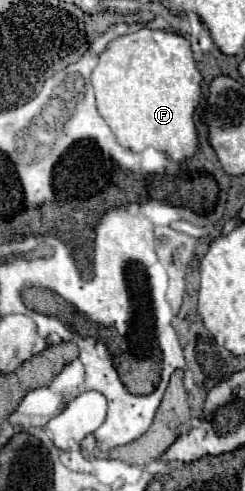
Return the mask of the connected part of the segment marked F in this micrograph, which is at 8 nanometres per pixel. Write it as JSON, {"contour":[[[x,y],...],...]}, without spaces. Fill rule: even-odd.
{"contour":[[[139,28],[107,44],[91,74],[97,110],[115,132],[121,146],[141,152],[149,146],[163,150],[175,162],[197,150],[193,112],[201,96],[201,74],[191,44],[177,32]]]}

